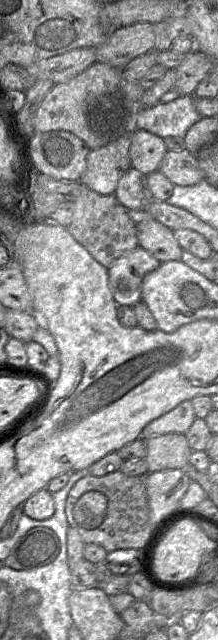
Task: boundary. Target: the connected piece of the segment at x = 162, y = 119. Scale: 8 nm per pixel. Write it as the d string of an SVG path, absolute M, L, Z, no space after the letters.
M194 95L180 96L168 103L159 102L152 107L143 108L135 118L134 129L146 130L162 139L166 137L184 138L189 128L201 118L202 116L194 105Z

